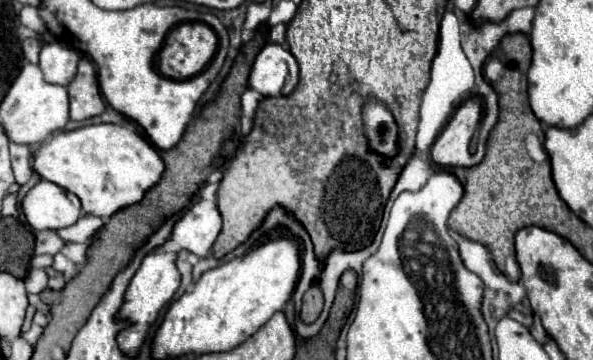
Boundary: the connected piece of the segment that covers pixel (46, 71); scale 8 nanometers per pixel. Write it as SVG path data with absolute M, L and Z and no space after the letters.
M45 44L39 54L39 68L49 84L67 86L77 74L79 54L63 44Z

